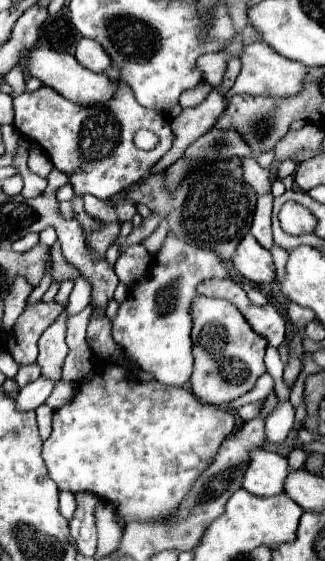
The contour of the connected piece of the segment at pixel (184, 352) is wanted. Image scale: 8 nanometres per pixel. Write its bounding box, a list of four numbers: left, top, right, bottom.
[112,234,228,386]

